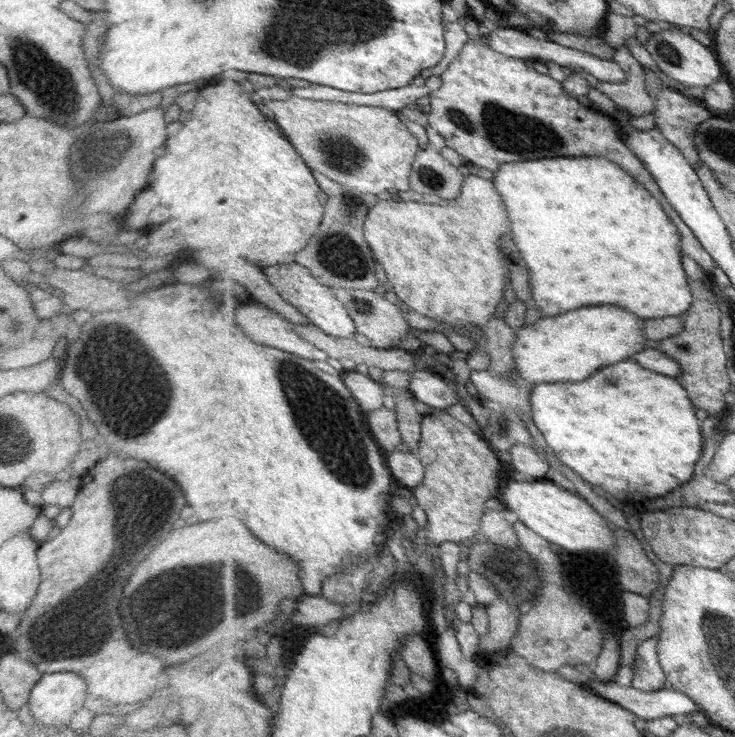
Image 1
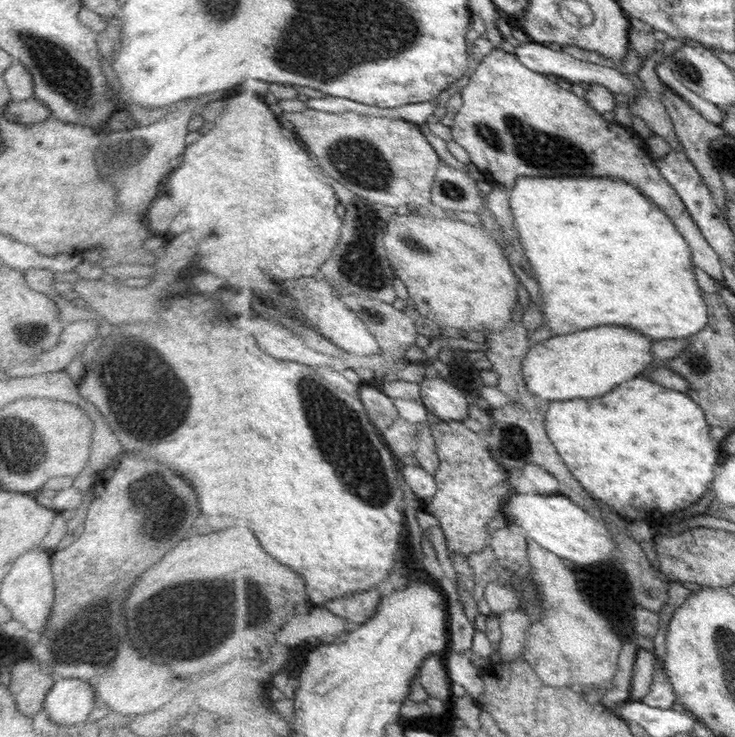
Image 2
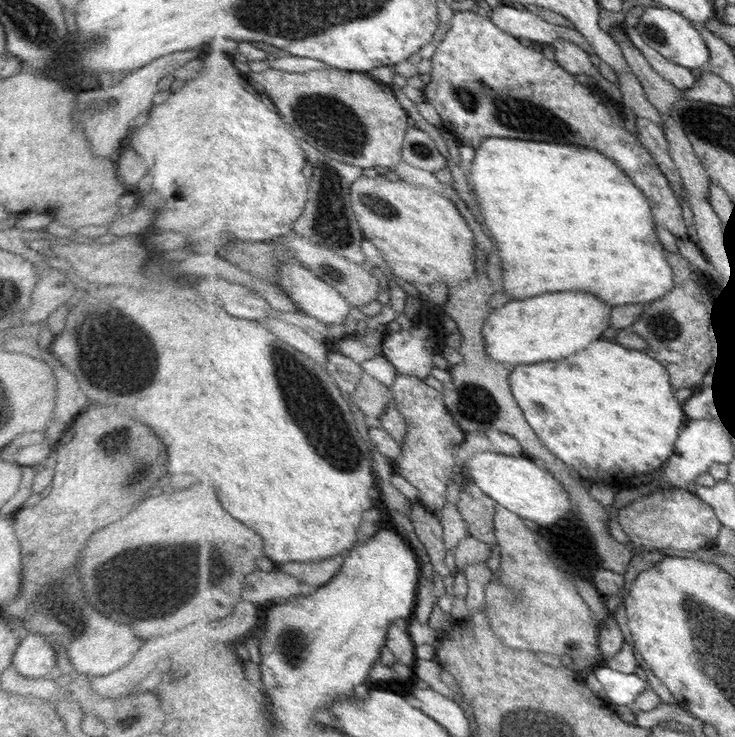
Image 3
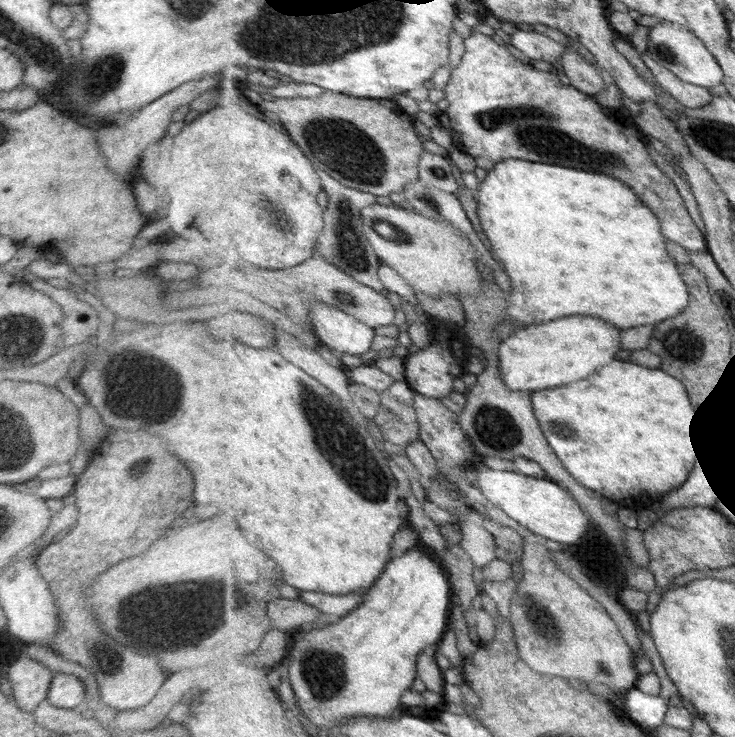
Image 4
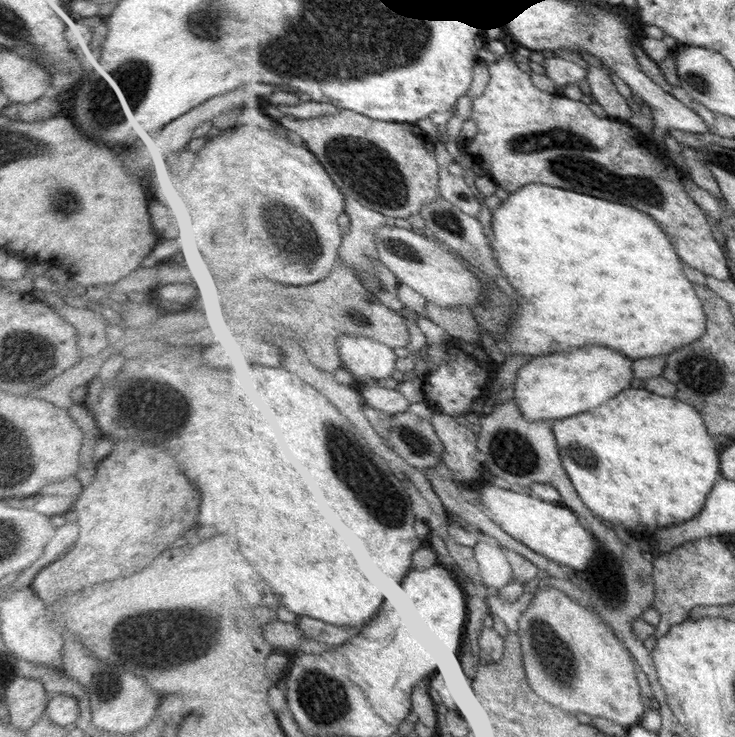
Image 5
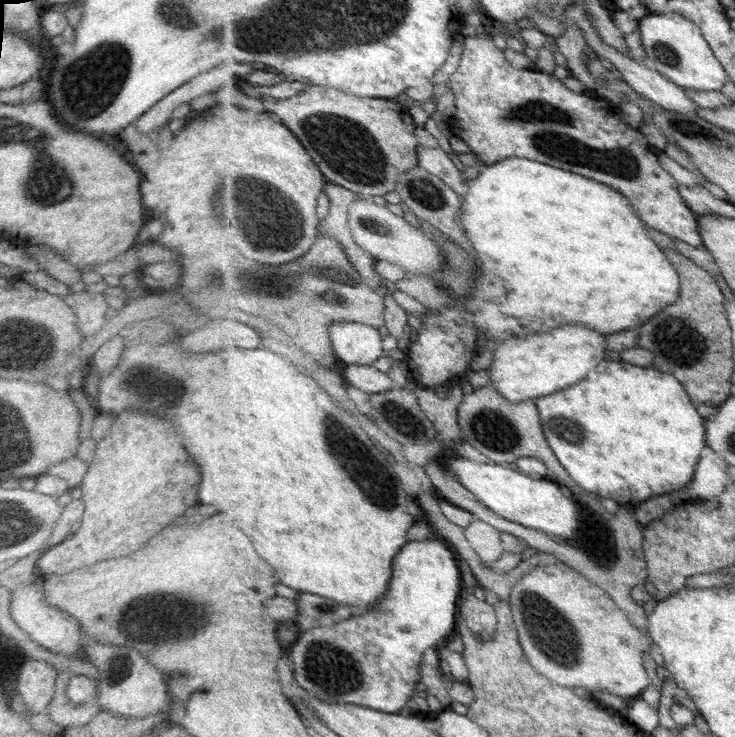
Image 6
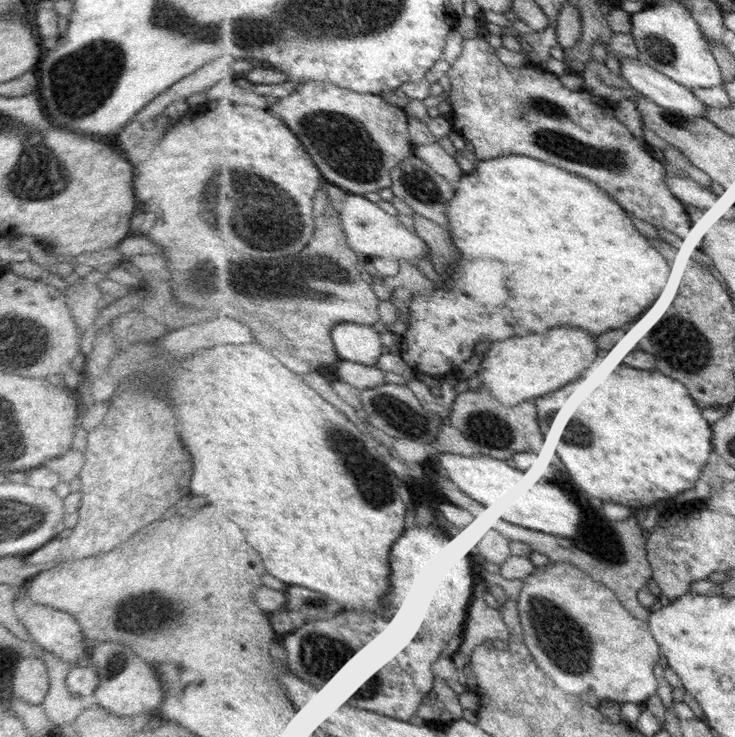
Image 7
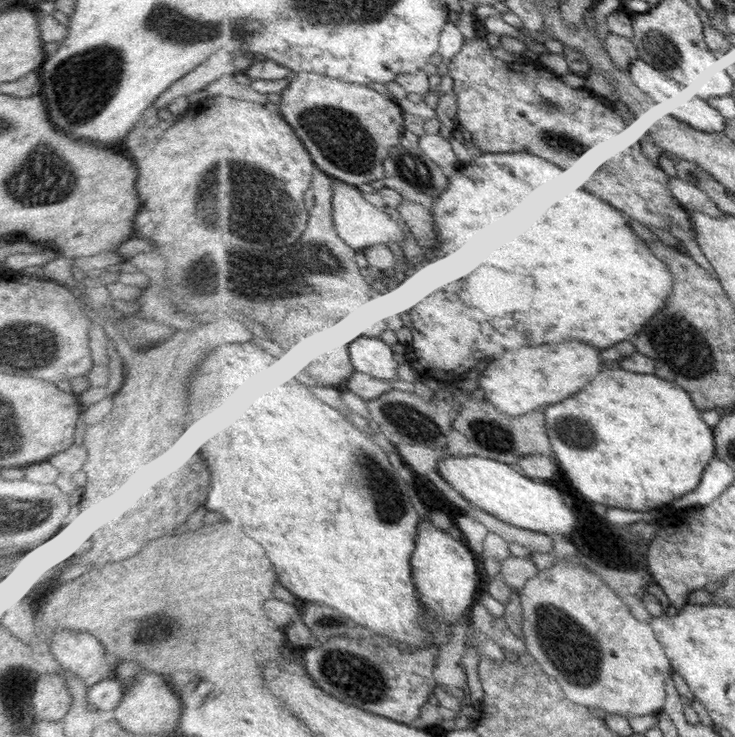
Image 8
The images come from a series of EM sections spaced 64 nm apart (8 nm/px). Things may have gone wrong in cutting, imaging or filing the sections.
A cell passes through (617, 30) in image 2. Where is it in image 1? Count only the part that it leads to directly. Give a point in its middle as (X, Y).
(583, 12)

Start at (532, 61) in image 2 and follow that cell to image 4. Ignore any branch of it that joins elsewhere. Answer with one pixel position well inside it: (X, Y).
(536, 47)

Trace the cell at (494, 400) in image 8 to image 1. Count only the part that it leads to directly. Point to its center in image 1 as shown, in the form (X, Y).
(572, 348)

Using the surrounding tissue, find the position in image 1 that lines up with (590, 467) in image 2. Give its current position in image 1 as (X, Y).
(576, 451)

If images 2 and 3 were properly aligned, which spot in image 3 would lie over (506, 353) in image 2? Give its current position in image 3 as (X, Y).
(471, 314)

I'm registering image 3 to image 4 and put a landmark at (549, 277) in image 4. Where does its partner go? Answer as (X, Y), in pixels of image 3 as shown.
(532, 255)

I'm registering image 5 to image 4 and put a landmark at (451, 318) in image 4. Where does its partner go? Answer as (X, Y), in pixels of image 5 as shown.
(471, 341)

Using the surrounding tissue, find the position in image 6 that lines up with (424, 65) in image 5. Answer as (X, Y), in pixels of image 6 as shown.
(401, 40)

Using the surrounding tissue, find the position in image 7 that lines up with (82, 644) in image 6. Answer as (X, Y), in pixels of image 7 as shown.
(74, 638)

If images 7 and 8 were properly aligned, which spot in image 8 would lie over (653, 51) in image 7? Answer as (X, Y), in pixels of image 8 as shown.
(656, 52)

